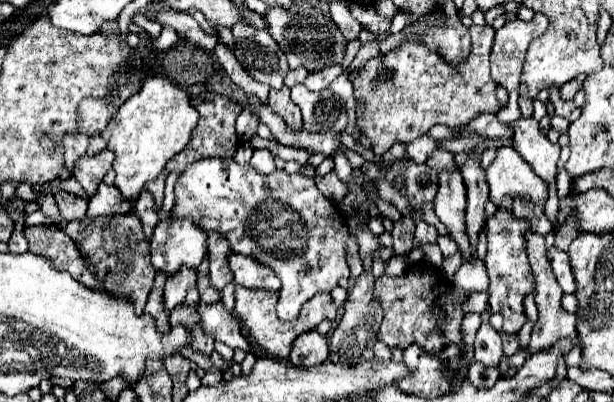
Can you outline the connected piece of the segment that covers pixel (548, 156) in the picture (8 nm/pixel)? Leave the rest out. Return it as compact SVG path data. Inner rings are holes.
M520 117L512 123L514 129L514 149L522 155L522 159L532 167L532 171L544 181L556 181L556 161L560 155L560 147L550 143L536 119Z

